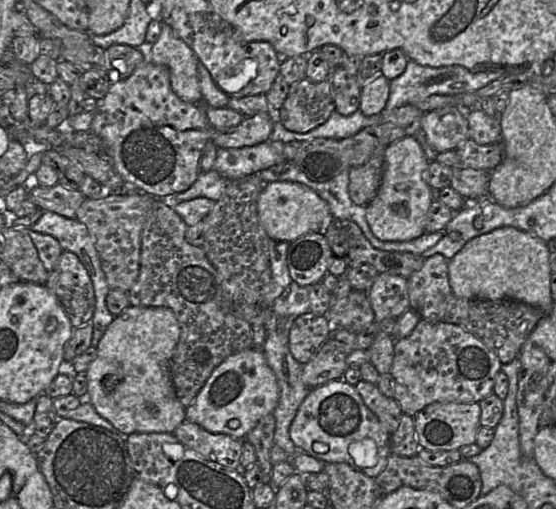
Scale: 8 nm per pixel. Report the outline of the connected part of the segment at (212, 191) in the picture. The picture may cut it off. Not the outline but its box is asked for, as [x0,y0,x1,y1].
[155,170,231,208]

